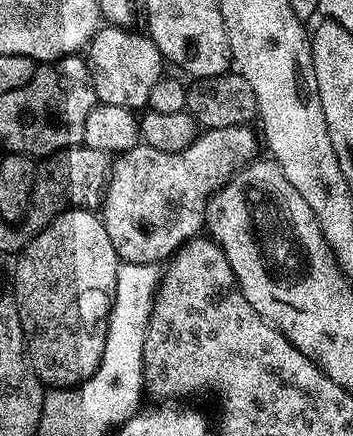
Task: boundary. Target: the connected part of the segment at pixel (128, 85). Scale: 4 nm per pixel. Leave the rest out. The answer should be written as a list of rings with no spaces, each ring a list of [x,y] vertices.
[[[104,24],[92,36],[86,47],[88,69],[92,71],[92,90],[102,106],[117,106],[133,112],[145,109],[150,100],[150,92],[160,78],[165,77],[166,63],[162,52],[147,33],[127,26]]]

